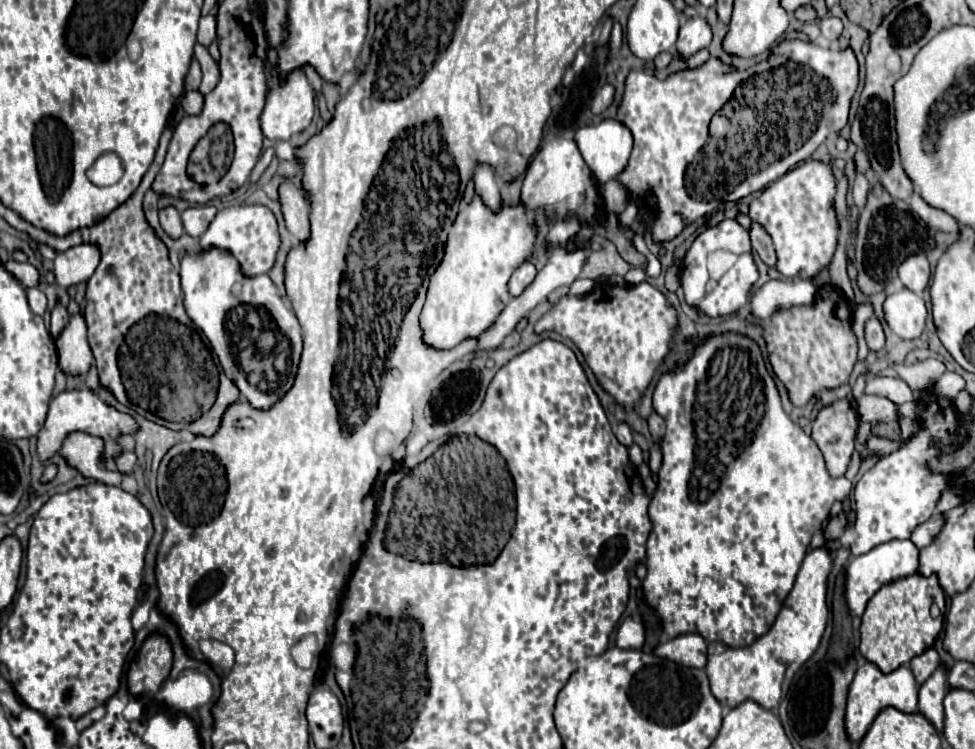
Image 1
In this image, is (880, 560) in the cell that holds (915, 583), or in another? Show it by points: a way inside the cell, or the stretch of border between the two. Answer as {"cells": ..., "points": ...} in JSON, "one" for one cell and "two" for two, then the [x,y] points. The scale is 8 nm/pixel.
{"cells":"two","points":[[861,617],[866,611],[870,598],[884,584],[889,584],[898,578],[915,574],[918,571]]}

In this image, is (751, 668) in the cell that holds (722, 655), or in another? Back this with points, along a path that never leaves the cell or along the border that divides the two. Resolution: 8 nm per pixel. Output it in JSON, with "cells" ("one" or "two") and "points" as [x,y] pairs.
{"cells":"one","points":[[738,658]]}

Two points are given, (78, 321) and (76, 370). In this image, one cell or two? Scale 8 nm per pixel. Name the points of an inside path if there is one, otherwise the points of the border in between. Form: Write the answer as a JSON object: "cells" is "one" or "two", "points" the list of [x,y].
{"cells":"one","points":[[73,346]]}

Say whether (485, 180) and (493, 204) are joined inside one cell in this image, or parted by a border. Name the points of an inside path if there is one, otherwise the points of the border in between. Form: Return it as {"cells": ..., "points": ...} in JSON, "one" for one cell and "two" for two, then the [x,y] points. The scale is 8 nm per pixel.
{"cells":"one","points":[[490,192]]}

